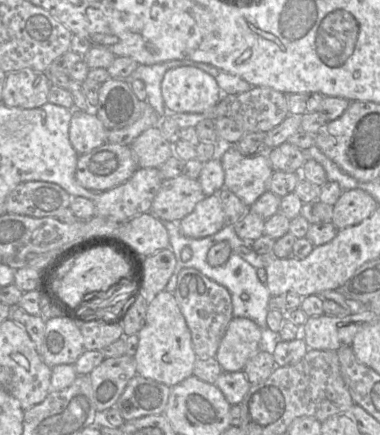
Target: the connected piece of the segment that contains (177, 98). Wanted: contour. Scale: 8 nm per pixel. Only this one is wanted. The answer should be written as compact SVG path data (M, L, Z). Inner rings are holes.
M194 66L166 71L161 93L168 113L203 113L223 96L214 77Z

